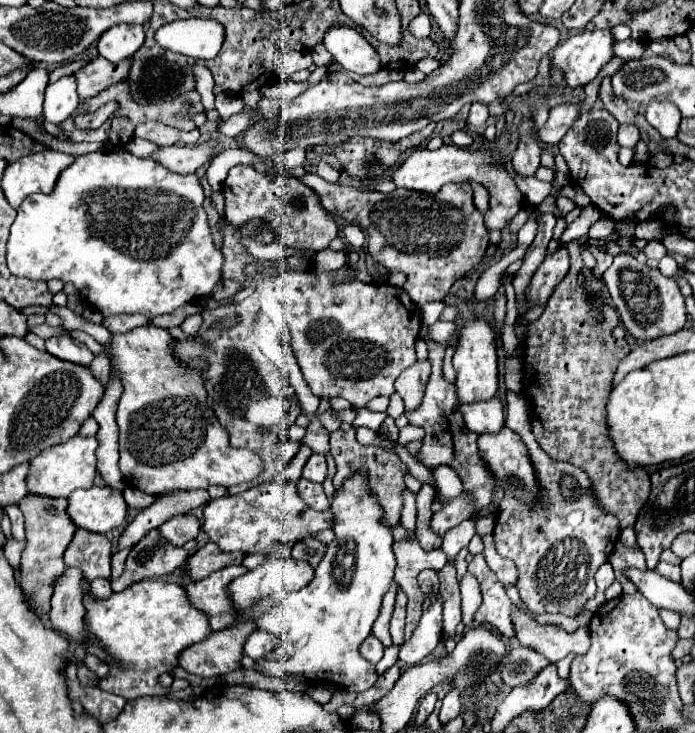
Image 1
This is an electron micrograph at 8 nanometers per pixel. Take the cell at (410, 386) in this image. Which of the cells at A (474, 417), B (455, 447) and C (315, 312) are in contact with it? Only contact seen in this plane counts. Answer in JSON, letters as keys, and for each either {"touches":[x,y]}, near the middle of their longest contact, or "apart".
{"A":"apart","B":{"touches":[424,389]},"C":{"touches":[399,375]}}

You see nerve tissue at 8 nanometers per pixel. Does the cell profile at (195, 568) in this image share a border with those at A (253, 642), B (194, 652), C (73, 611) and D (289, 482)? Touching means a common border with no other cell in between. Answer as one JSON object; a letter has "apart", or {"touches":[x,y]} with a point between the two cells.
{"A":"apart","B":"apart","C":"apart","D":{"touches":[227,551]}}

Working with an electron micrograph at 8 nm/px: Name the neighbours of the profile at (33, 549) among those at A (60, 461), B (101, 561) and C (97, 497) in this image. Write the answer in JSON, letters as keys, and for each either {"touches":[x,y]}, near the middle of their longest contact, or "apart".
{"A":{"touches":[48,496]},"B":{"touches":[67,548]},"C":{"touches":[68,515]}}

